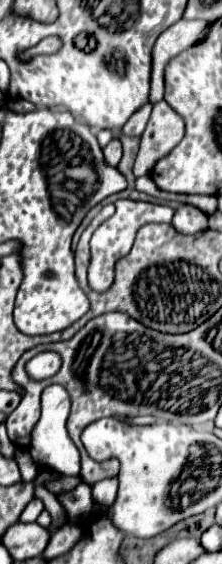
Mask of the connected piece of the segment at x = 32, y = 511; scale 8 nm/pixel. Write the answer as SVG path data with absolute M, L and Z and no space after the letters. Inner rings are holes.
M35 497L35 499L33 499L33 501L31 501L27 507L25 507L25 511L21 513L21 521L25 521L25 523L35 521L43 509L45 509L45 507L43 507L43 501Z

